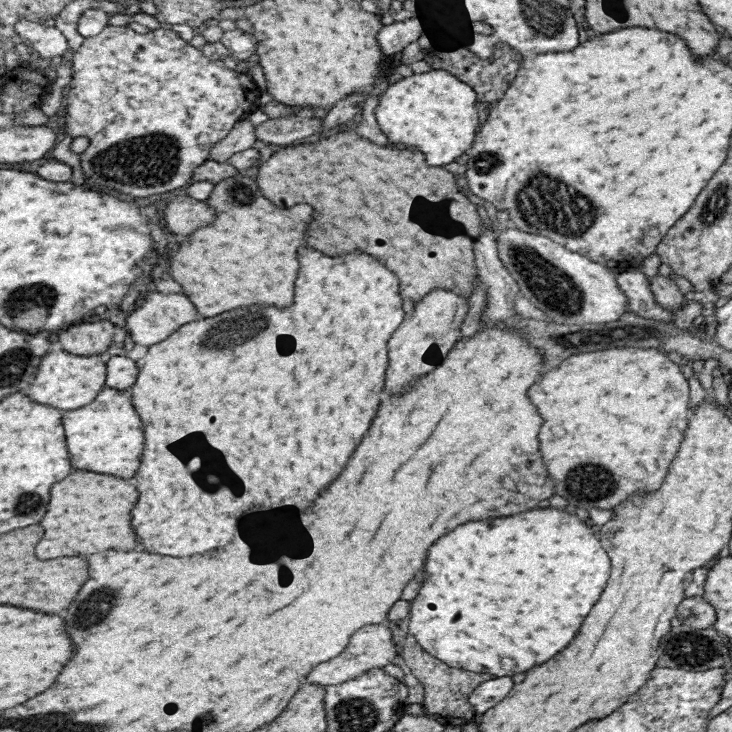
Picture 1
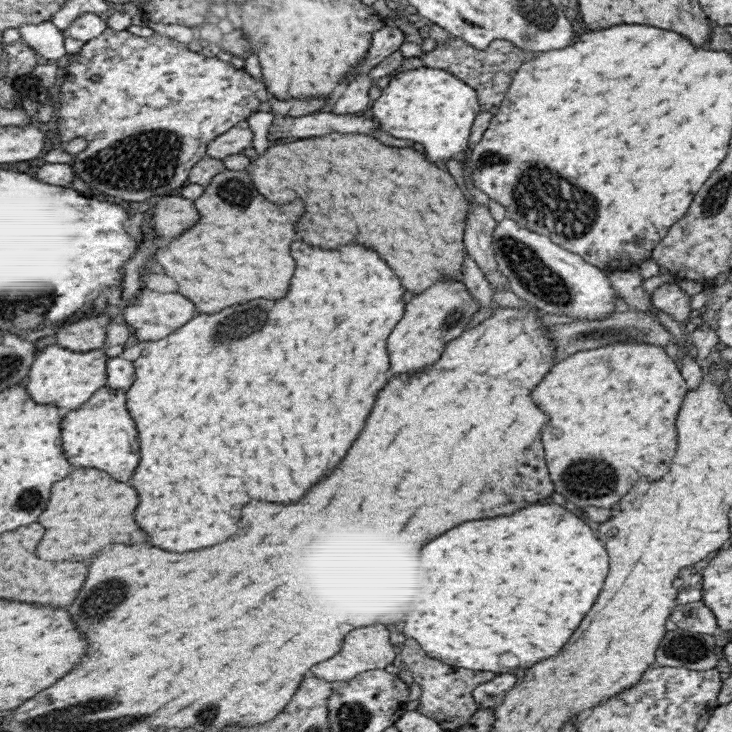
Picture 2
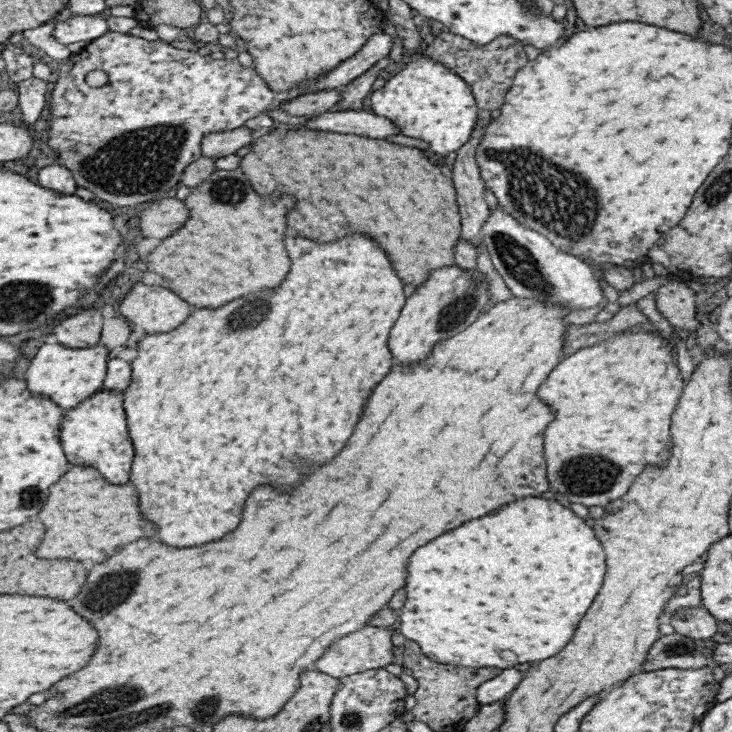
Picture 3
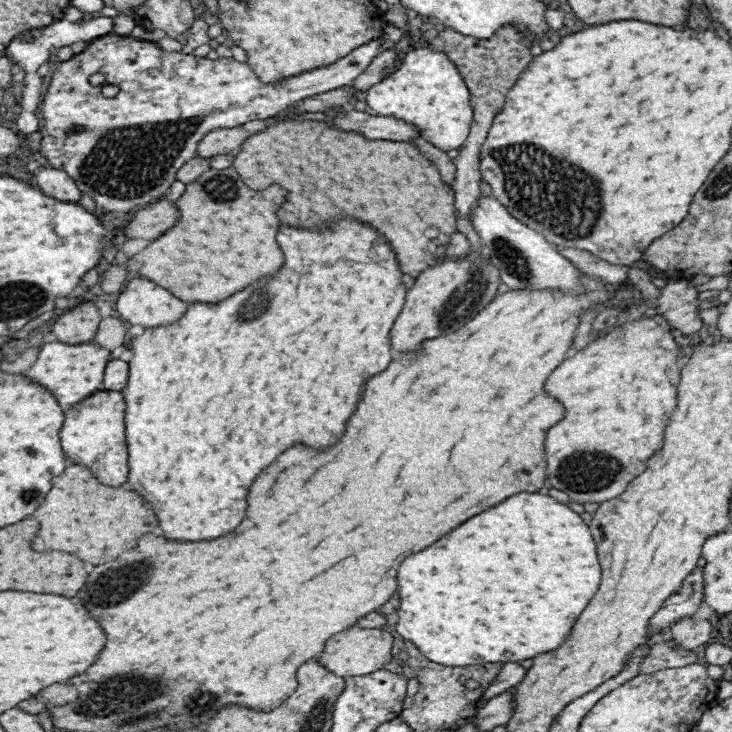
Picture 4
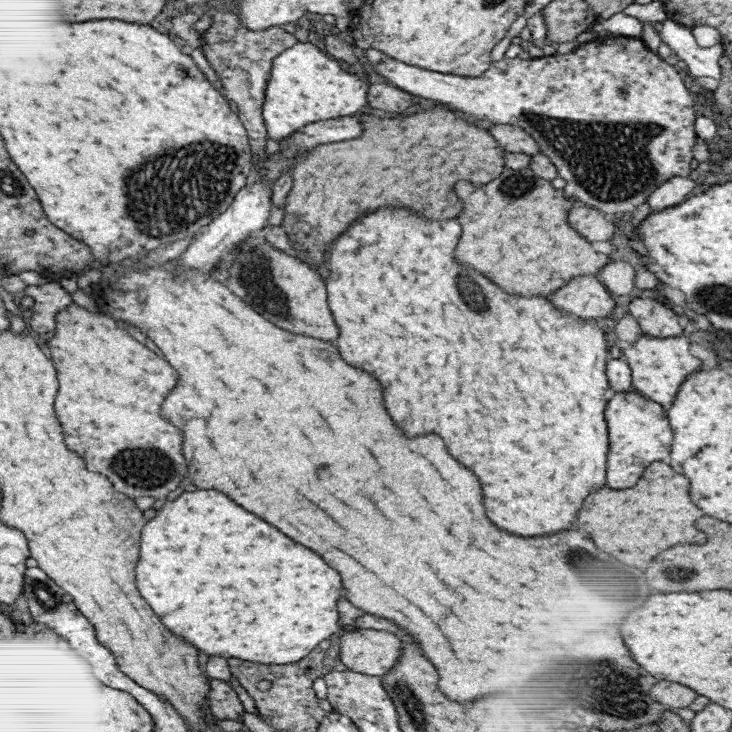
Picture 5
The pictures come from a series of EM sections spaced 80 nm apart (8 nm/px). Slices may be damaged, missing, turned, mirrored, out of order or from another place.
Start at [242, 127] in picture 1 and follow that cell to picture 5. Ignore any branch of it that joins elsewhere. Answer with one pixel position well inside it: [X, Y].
[513, 139]

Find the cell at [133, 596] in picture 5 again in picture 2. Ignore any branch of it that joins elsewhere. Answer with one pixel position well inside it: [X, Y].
[659, 527]

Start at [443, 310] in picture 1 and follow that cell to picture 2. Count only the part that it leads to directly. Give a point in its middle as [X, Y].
[441, 313]

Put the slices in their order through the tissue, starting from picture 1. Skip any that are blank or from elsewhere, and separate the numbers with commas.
1, 2, 3, 4, 5

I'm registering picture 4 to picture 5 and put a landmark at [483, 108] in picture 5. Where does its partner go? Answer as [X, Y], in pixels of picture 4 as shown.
[248, 108]

